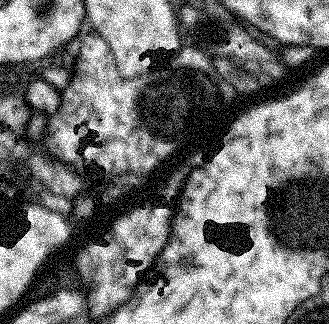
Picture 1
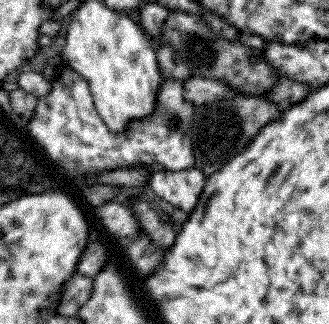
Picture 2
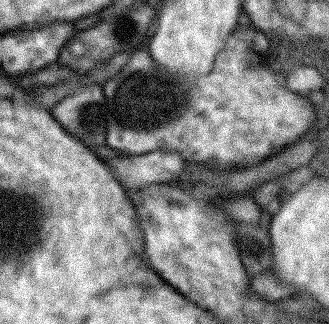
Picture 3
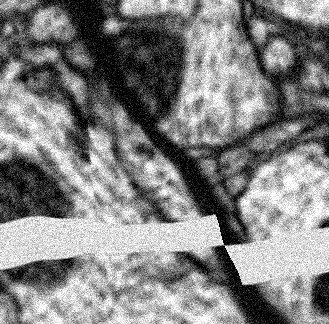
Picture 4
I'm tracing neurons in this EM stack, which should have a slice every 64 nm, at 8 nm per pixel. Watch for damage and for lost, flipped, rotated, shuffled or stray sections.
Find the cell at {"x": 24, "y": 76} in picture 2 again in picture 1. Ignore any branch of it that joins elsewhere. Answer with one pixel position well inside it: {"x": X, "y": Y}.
{"x": 42, "y": 97}

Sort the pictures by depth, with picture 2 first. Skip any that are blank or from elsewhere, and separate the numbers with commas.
2, 3, 1, 4

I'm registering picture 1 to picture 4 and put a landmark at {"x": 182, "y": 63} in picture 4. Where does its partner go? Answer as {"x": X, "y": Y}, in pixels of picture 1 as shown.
{"x": 132, "y": 109}

